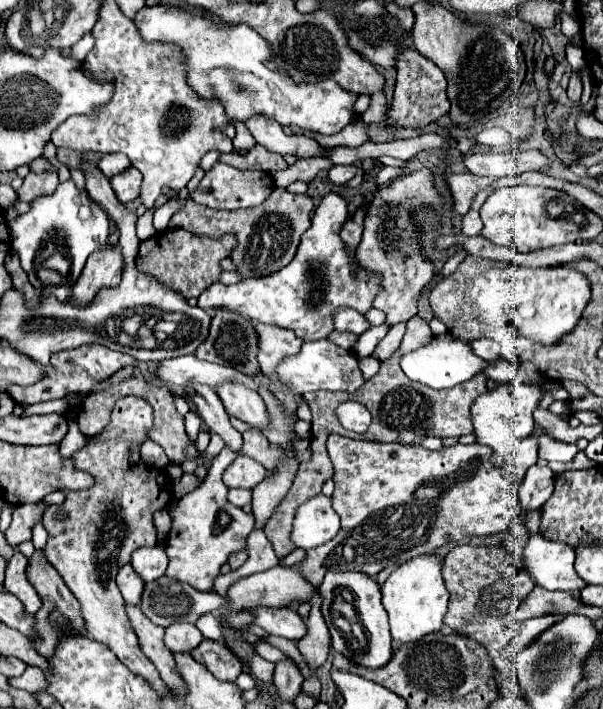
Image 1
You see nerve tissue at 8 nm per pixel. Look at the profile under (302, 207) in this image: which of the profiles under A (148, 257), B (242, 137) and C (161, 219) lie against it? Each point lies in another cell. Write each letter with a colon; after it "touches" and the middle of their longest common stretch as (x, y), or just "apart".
A: touches (209, 235)
B: apart
C: touches (176, 212)

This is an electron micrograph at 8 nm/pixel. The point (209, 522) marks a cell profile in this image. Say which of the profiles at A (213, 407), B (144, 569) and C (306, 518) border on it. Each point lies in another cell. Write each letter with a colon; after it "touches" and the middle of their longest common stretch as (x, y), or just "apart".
A: touches (230, 448)
B: touches (168, 559)
C: apart

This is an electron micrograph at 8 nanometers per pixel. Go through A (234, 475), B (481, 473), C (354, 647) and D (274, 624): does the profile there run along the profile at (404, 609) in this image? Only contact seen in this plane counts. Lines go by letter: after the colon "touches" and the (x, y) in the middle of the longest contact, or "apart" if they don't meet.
A: apart
B: touches (415, 556)
C: touches (387, 615)
D: apart

